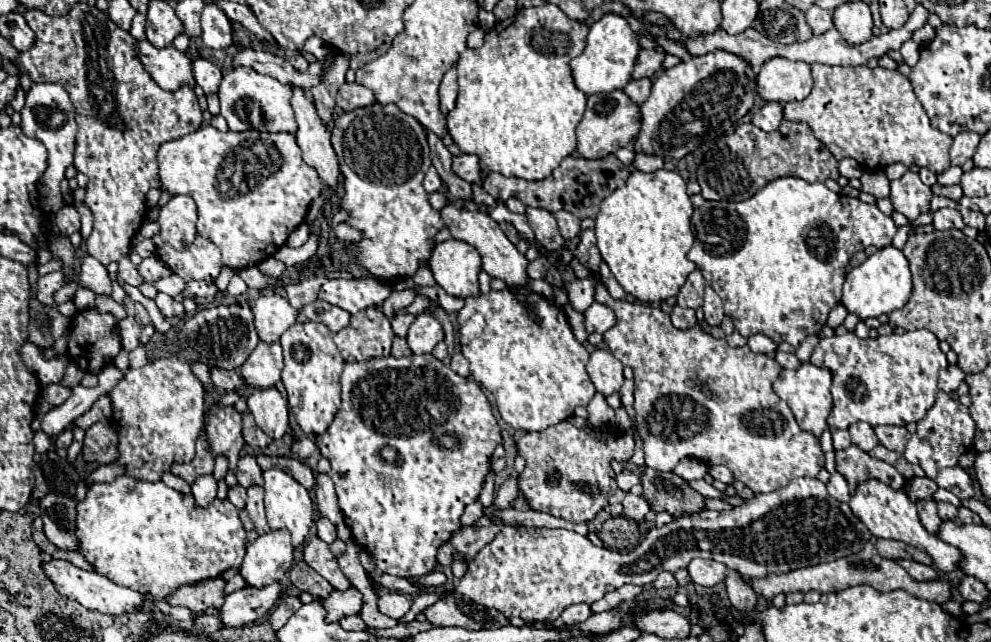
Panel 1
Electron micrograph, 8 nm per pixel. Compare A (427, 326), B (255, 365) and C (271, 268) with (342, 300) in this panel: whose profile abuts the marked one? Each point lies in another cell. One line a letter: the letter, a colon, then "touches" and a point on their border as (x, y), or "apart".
A: apart
B: apart
C: apart

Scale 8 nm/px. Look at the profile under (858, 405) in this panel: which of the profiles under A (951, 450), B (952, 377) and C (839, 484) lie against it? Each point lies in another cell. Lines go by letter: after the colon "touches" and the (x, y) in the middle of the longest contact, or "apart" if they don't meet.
A: touches (929, 407)
B: touches (938, 376)
C: apart

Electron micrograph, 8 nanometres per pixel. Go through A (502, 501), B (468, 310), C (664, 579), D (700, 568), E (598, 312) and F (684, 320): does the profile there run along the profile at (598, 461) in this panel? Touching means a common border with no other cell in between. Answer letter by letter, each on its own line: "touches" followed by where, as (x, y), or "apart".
A: touches (518, 485)
B: touches (547, 427)
C: apart
D: apart
E: apart
F: apart

